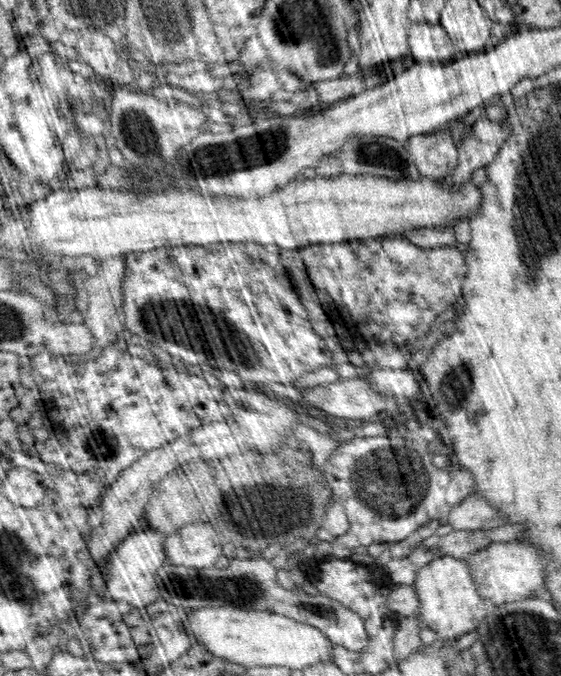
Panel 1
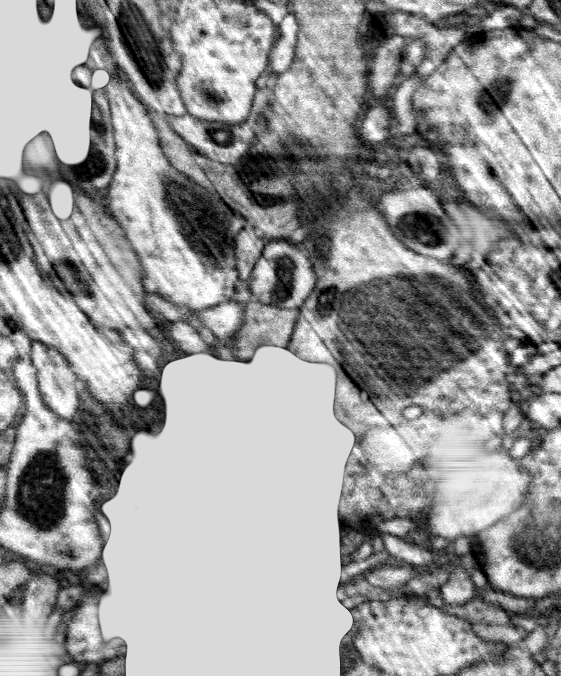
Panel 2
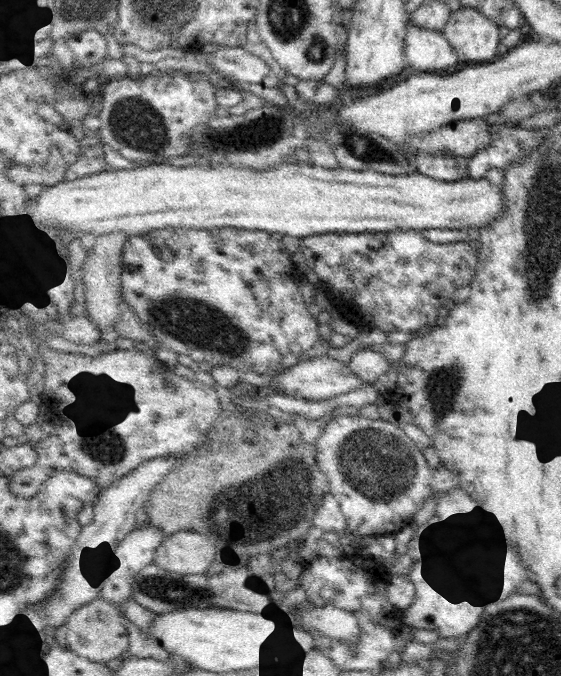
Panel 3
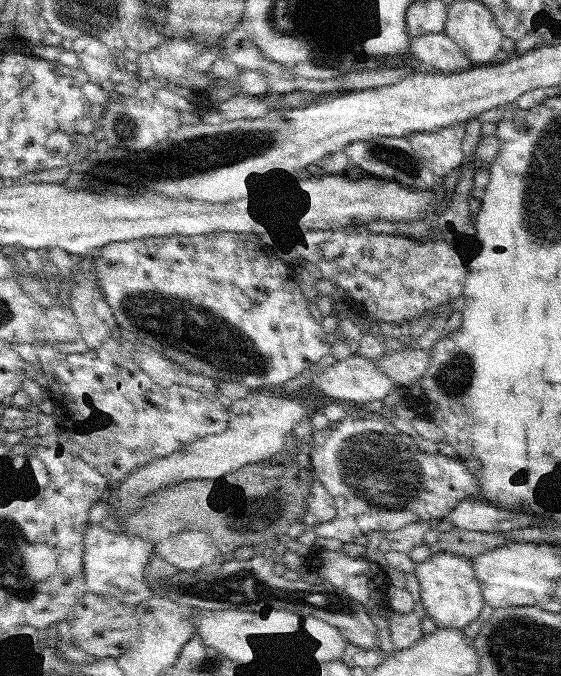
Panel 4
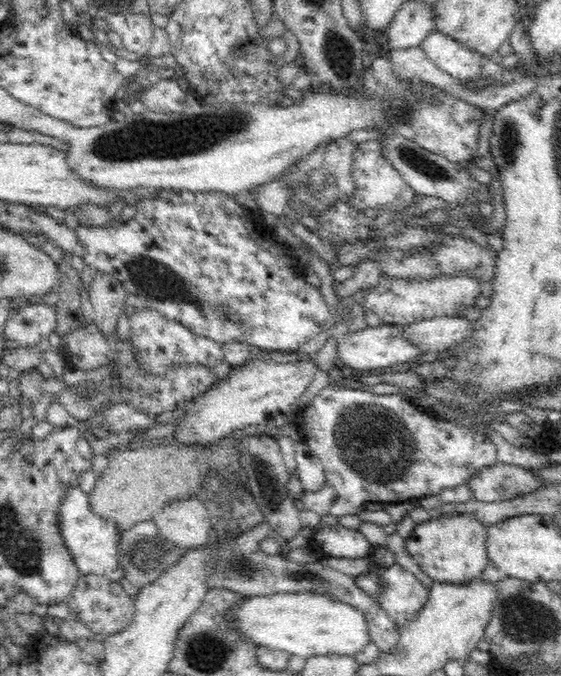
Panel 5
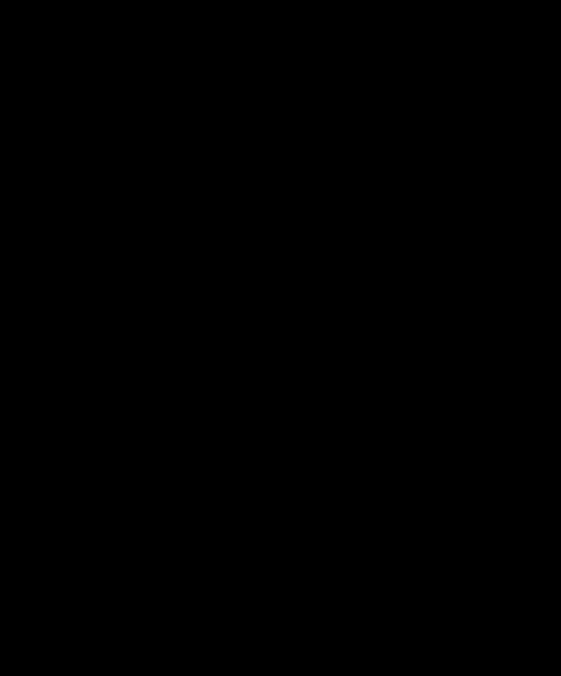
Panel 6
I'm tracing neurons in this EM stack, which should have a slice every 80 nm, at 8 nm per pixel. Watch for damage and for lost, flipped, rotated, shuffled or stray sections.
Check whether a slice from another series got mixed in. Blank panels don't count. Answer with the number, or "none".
2

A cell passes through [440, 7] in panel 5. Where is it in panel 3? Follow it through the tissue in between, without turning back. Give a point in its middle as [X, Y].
[475, 37]

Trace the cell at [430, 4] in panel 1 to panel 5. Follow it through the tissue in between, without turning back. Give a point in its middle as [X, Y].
[414, 21]

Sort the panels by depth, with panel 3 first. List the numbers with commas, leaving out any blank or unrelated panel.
3, 1, 4, 5

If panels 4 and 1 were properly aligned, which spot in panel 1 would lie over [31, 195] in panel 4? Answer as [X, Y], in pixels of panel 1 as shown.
[55, 205]

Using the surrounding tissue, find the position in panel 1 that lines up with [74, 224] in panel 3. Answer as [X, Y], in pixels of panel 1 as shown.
[85, 236]

